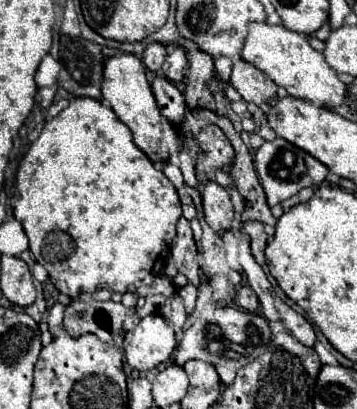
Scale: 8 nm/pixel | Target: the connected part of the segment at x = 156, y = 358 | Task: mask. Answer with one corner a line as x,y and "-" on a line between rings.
160,313
146,315
124,341
124,357
136,371
148,371
172,357
174,327

